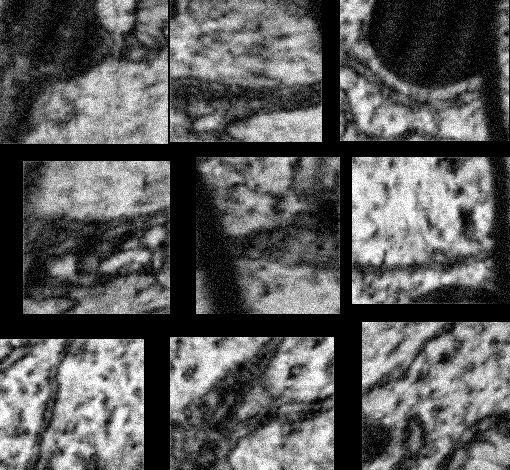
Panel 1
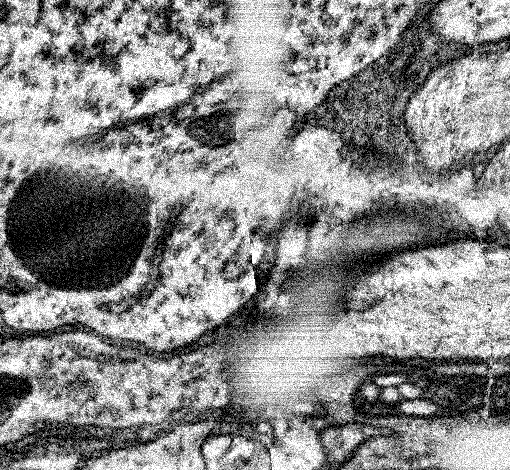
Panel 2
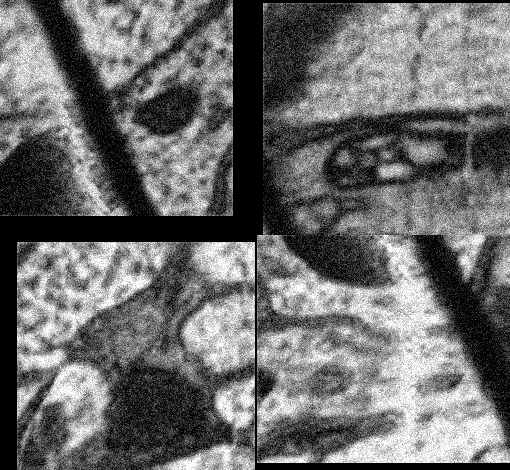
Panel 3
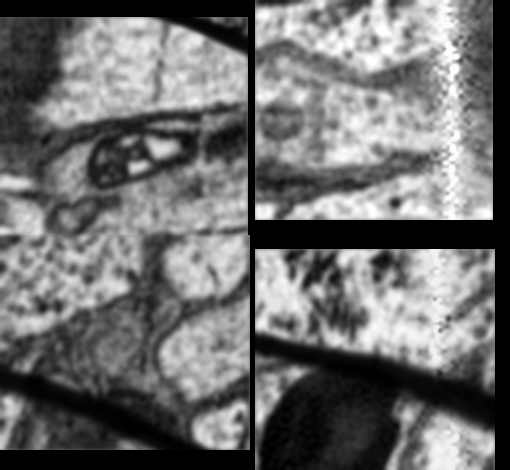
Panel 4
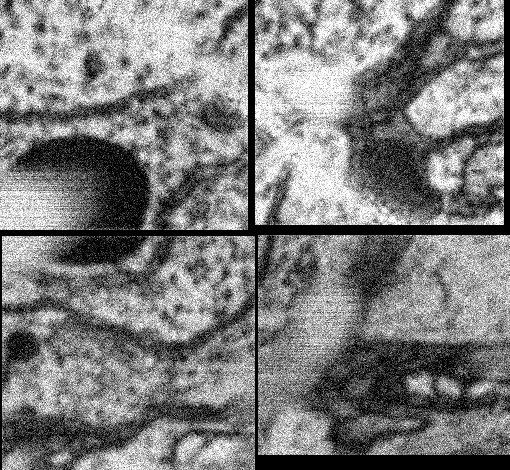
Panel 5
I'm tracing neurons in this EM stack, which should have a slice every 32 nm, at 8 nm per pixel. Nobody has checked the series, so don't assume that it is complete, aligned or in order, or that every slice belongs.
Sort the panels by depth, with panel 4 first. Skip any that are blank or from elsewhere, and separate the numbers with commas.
4, 3, 2, 5, 1

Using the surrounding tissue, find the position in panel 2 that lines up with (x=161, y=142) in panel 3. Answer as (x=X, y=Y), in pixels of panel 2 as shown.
(x=212, y=155)

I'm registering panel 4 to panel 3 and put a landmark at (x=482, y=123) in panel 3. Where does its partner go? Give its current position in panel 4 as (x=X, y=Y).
(x=215, y=120)

